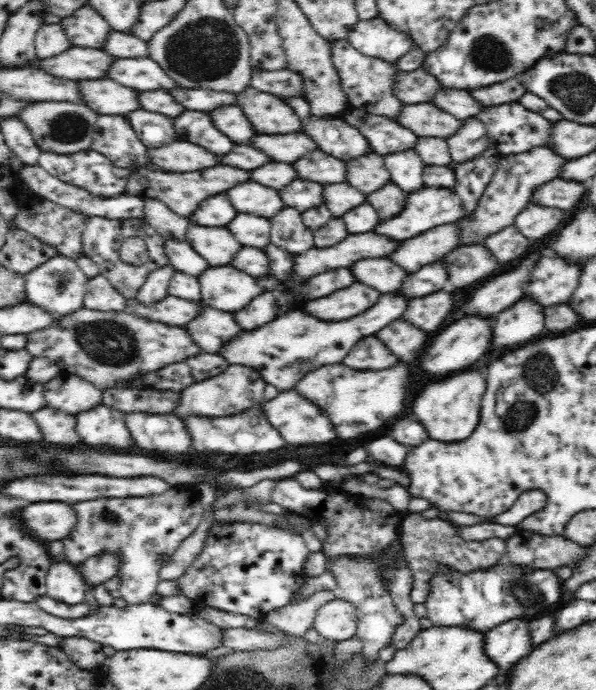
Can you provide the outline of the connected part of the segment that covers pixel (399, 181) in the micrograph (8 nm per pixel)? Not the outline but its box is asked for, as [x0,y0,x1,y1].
[383,148,425,192]

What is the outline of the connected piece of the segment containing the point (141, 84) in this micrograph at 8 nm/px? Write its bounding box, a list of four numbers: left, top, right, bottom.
[108,58,180,91]

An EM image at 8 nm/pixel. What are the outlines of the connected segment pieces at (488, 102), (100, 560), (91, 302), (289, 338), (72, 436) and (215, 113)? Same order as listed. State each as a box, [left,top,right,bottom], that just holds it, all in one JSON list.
[[470,77,526,106],[76,552,120,588],[84,275,129,312],[219,294,408,391],[34,408,80,446],[210,106,256,142]]

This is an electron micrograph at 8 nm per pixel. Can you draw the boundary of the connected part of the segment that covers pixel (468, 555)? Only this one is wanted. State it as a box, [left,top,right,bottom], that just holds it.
[400,512,507,604]

